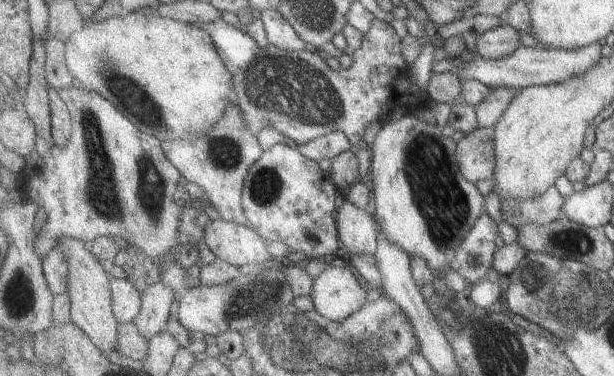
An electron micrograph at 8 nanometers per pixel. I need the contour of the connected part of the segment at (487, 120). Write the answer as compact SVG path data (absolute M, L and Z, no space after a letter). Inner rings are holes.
M506 86L491 88L490 95L487 95L482 103L475 106L479 127L495 127L506 108L523 89Z

